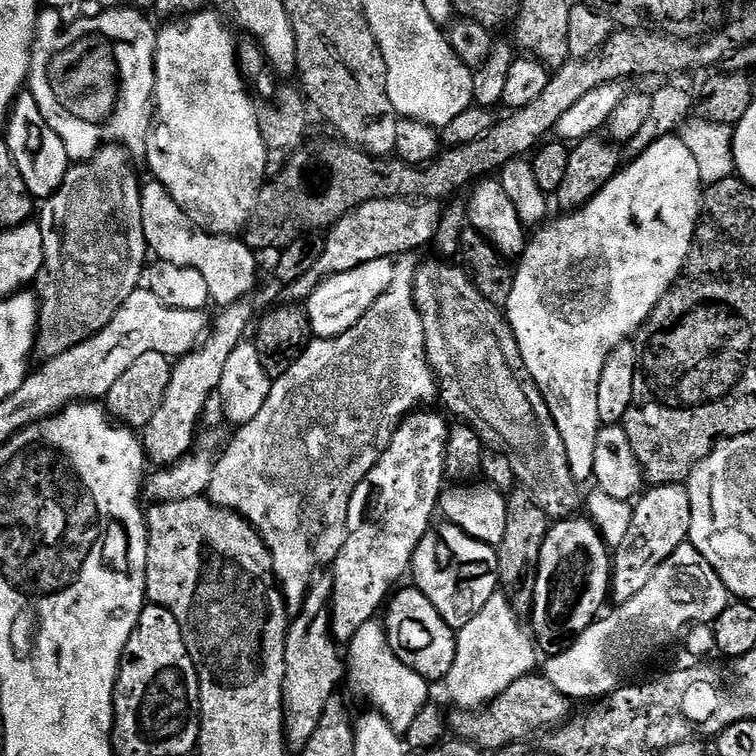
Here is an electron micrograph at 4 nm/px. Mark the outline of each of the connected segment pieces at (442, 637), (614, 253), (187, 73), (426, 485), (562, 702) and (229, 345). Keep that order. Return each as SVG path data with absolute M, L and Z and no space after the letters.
M403 588L387 601L388 617L382 620L390 646L400 661L422 674L424 680L443 681L454 663L457 633L440 617L438 610L434 610L430 598L426 598L426 594L422 594L419 588Z
M673 134L666 137L662 137L660 141L654 142L649 148L639 157L633 159L631 162L625 163L620 168L618 173L613 177L611 181L591 201L582 205L575 211L569 211L567 214L560 214L555 218L549 219L543 226L537 227L536 232L531 233L530 239L524 245L524 251L520 253L518 257L518 263L515 265L514 275L512 278L512 289L510 290L510 298L506 305L506 315L508 318L508 324L512 328L514 338L518 342L518 350L522 354L522 362L526 362L526 370L530 370L530 378L534 378L534 382L538 386L538 390L542 394L542 398L546 402L546 406L550 406L550 414L554 418L554 422L558 426L558 434L562 434L562 443L566 445L566 462L570 462L570 474L576 479L577 482L586 482L592 480L592 470L594 468L594 442L598 442L598 434L601 430L600 419L598 418L598 378L602 378L602 366L606 366L606 358L613 350L615 350L619 344L625 343L629 338L635 337L639 333L641 326L648 320L648 315L654 310L654 306L658 306L658 302L662 298L662 294L666 294L670 290L672 283L679 278L681 272L684 270L684 263L688 261L688 255L692 253L692 241L696 238L696 223L700 220L700 202L702 199L702 183L699 178L698 165L694 162L694 155L690 154L690 150L683 144L679 135Z
M205 10L185 15L183 18L173 19L163 29L156 33L156 94L154 97L154 111L152 114L152 126L148 129L146 141L146 157L148 156L148 168L153 172L155 183L160 184L178 202L182 209L200 228L214 235L235 237L243 233L248 219L256 205L256 199L260 189L266 183L268 176L268 151L266 142L262 138L262 130L258 126L258 114L254 103L253 93L240 72L240 61L238 59L238 36L230 27L229 21L219 11Z
M428 410L409 412L401 420L394 438L390 438L388 449L381 454L379 462L372 467L372 472L368 475L367 483L372 484L373 490L376 491L372 512L377 517L370 517L368 524L362 525L361 528L353 527L344 539L340 552L331 561L332 637L338 642L352 640L354 634L358 634L362 626L366 626L366 622L377 619L376 611L385 607L386 601L401 583L399 580L409 575L412 559L418 550L418 542L422 542L429 528L433 527L432 515L437 515L440 496L446 488L444 459L450 424L438 413L424 411Z
M531 674L516 682L494 697L479 710L456 710L450 716L450 728L459 739L469 740L481 750L503 750L528 740L535 732L555 730L573 715L573 701L562 690L552 685L543 674Z
M248 302L221 307L210 324L210 331L203 341L197 344L196 349L179 357L172 365L170 386L166 386L166 398L162 398L162 406L158 406L154 418L142 429L142 443L145 457L152 460L153 465L167 466L176 464L191 451L201 427L200 419L204 416L204 407L208 399L213 398L222 373L225 372L226 362L239 344L245 343L247 334L254 324L252 308Z

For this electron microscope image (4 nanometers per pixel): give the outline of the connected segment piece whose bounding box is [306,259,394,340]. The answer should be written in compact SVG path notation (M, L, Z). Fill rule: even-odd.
M391 259L366 262L357 269L334 274L322 281L306 301L313 337L325 340L331 336L341 336L346 330L350 330L350 326L354 326L354 322L358 322L358 318L362 318L362 314L366 314L366 310L374 306L386 286L390 286L393 267Z

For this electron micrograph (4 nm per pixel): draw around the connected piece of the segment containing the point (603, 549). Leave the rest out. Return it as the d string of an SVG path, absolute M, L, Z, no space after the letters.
M560 518L549 527L546 542L542 542L542 554L538 562L538 578L534 586L534 598L530 615L530 628L535 635L536 647L541 653L556 656L566 650L601 615L604 603L610 600L613 557L610 549L600 537L600 531L587 518Z

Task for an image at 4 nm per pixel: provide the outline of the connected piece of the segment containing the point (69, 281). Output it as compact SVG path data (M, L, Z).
M104 145L89 160L73 163L69 167L62 186L58 186L58 190L50 199L43 201L41 208L44 209L41 212L39 209L38 223L42 230L42 236L45 238L45 262L40 275L34 281L34 291L40 306L40 327L36 330L36 346L34 349L37 357L40 356L44 360L53 360L58 354L78 346L83 340L94 334L98 334L98 330L105 328L110 322L110 318L114 318L114 314L122 306L122 302L126 302L126 298L130 298L130 294L134 294L134 290L141 287L142 277L146 272L146 261L144 262L144 259L149 259L150 249L142 226L142 194L140 193L142 180L136 177L136 168L132 165L132 160L134 160L133 153L129 152L124 145Z

